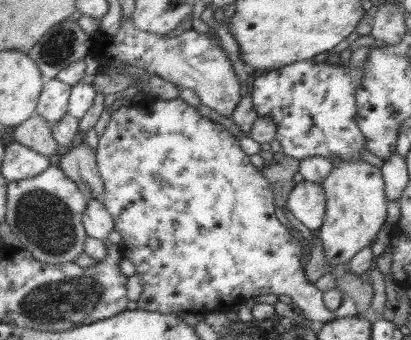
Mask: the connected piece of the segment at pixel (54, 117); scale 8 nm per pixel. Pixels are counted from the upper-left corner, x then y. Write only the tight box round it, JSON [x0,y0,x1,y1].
[34,78,72,126]

